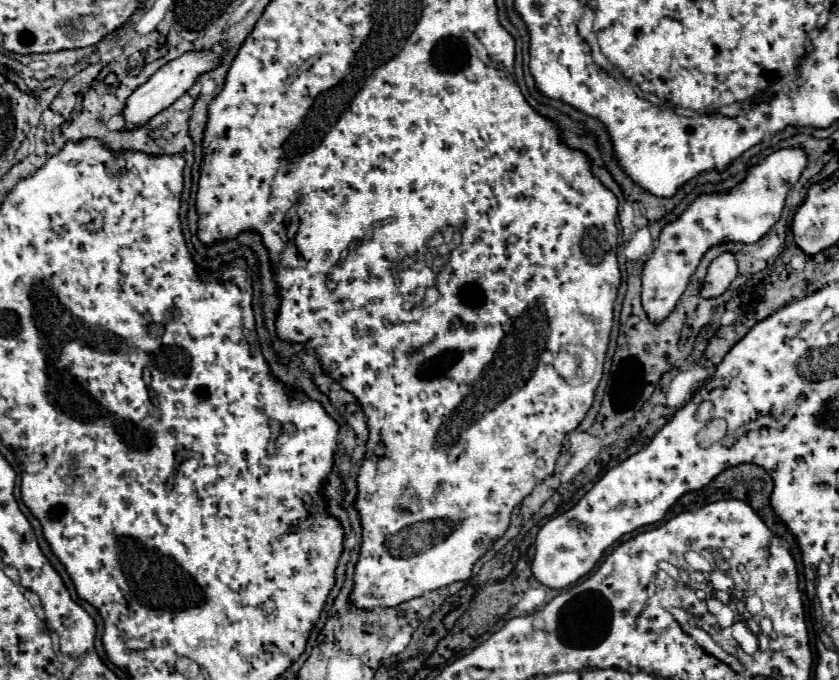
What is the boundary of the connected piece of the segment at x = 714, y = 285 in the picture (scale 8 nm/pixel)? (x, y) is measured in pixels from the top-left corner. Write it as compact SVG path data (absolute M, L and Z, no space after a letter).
M724 252L720 254L716 260L712 260L712 264L708 266L708 274L704 278L702 290L700 294L704 298L712 298L712 296L720 296L730 282L736 278L738 268L736 268L736 258L732 252Z

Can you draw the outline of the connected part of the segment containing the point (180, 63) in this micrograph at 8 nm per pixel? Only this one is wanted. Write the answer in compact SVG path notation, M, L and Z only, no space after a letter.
M188 52L172 62L168 62L166 66L162 66L154 76L148 78L148 82L144 82L142 86L138 86L126 100L124 108L122 108L122 120L124 120L124 130L130 132L134 128L140 128L144 124L148 124L150 118L154 118L158 112L162 112L164 108L172 106L192 84L194 80L202 74L208 72L212 68L216 68L220 64L222 54L212 54L212 52Z

